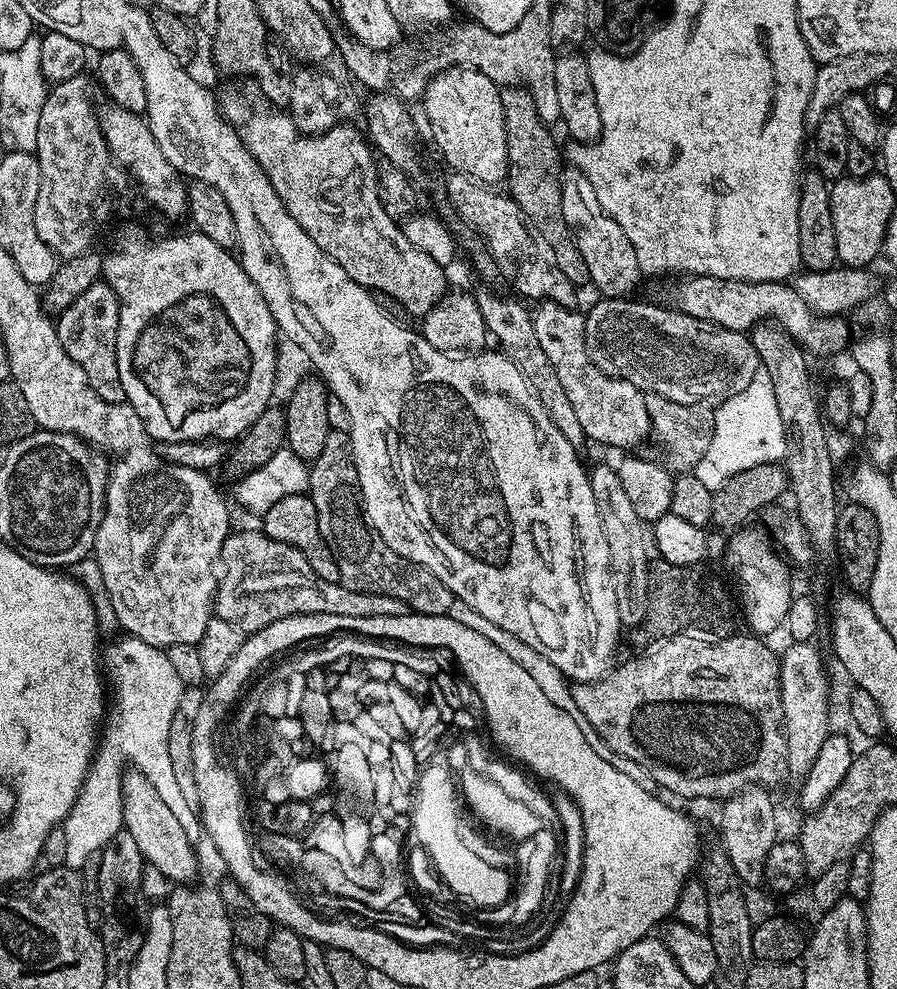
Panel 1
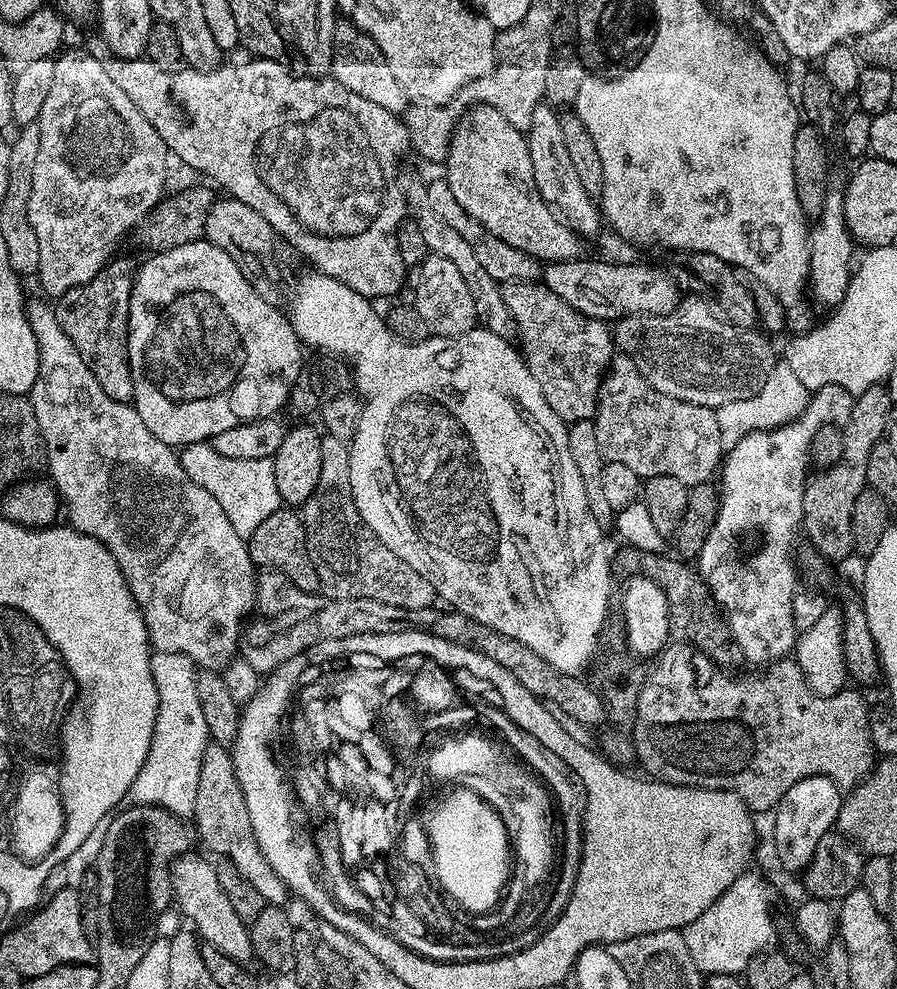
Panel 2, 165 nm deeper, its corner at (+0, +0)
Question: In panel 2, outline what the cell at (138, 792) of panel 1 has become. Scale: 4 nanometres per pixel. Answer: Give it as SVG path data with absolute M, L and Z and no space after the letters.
M185 854L172 861L172 895L175 907L201 941L216 946L222 954L236 960L237 963L247 965L247 960L251 961L254 956L249 925L242 918L238 918L234 905L227 900L226 893L222 891L215 863L211 859L203 860L196 855Z

